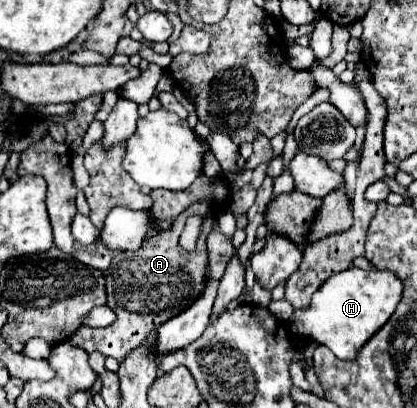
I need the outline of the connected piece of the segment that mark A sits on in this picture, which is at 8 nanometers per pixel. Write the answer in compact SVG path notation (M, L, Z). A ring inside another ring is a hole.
M201 199L193 205L189 205L173 223L171 229L161 231L159 235L153 235L151 239L145 239L143 245L137 251L123 251L117 253L115 259L111 261L111 267L105 273L105 287L107 287L107 305L117 313L117 319L103 329L93 329L81 325L73 337L71 343L85 349L87 353L99 351L103 357L113 357L117 363L123 363L125 357L141 347L147 337L157 329L157 325L165 323L167 319L179 315L201 291L205 289L205 281L209 279L207 267L207 237L209 231L215 227L215 219L207 217L203 223L203 231L197 241L195 253L187 253L179 245L179 235L185 227L185 221L189 215L199 213L199 215L209 215L213 209L213 199ZM133 285L133 287L131 287Z

